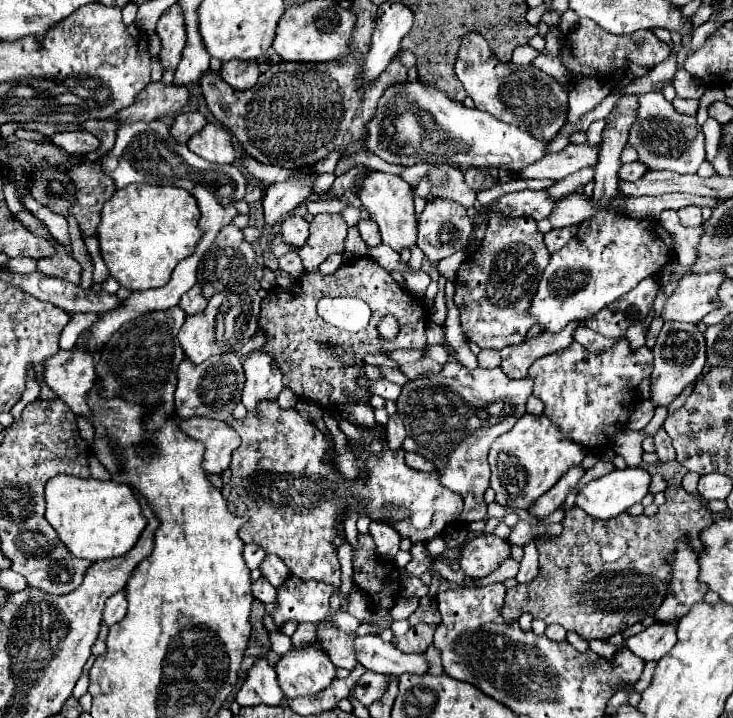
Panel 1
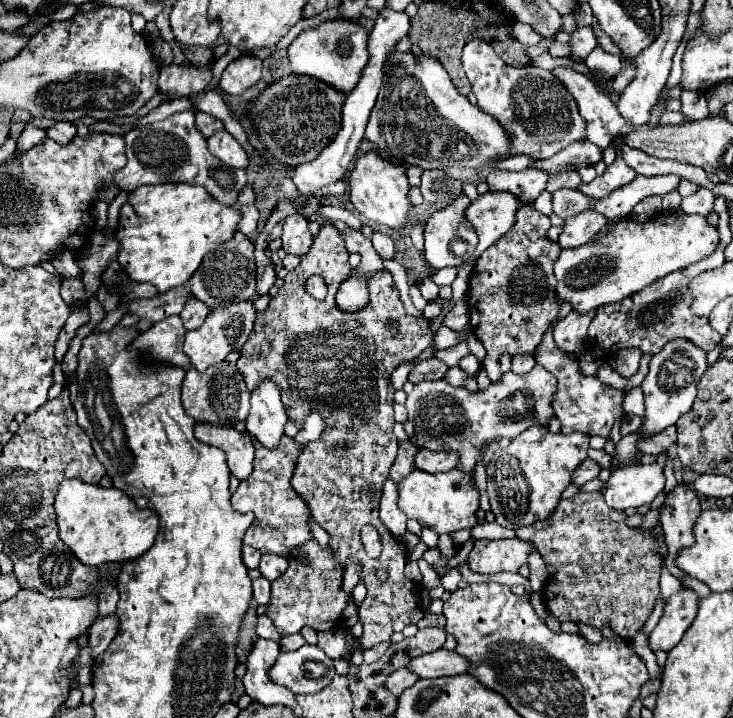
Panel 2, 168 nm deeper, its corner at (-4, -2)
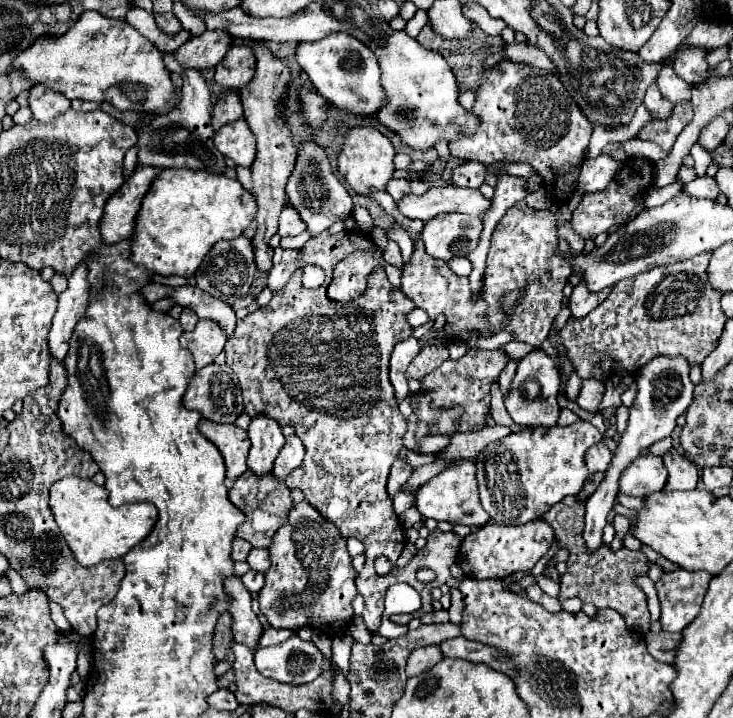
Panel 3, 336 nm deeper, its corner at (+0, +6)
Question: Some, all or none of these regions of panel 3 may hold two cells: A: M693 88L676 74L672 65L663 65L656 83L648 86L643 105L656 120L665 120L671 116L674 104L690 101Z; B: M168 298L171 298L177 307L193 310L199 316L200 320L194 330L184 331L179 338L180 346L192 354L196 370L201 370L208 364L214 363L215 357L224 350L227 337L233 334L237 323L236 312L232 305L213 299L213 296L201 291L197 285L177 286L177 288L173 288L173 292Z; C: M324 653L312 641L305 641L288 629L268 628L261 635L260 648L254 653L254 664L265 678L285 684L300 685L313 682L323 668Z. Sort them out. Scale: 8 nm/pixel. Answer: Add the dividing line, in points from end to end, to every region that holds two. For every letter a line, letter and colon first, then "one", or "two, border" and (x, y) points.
A: two, border (656, 83), (660, 93), (673, 104)
B: two, border (200, 319), (214, 319), (228, 336)
C: two, border (296, 635), (292, 635), (274, 645), (260, 648)

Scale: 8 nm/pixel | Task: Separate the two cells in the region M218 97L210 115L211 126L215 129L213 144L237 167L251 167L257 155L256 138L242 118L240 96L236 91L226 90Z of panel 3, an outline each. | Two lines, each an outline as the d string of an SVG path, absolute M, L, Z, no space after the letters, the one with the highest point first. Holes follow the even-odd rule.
M226 90L218 97L213 114L210 115L210 123L215 130L225 124L240 120L244 116L238 92Z
M243 118L216 129L213 144L237 167L251 167L257 155L256 138Z

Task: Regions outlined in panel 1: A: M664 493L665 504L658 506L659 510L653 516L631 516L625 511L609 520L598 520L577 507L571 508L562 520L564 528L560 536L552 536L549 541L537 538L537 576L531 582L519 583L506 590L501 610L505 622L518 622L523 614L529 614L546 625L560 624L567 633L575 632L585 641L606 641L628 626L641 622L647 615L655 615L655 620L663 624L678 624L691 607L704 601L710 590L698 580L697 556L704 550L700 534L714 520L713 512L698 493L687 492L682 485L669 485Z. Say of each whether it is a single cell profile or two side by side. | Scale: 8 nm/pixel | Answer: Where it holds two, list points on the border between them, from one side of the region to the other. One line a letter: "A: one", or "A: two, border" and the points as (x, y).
A: two, border (697, 555), (683, 538), (675, 544), (671, 571), (672, 577), (667, 593), (655, 614)

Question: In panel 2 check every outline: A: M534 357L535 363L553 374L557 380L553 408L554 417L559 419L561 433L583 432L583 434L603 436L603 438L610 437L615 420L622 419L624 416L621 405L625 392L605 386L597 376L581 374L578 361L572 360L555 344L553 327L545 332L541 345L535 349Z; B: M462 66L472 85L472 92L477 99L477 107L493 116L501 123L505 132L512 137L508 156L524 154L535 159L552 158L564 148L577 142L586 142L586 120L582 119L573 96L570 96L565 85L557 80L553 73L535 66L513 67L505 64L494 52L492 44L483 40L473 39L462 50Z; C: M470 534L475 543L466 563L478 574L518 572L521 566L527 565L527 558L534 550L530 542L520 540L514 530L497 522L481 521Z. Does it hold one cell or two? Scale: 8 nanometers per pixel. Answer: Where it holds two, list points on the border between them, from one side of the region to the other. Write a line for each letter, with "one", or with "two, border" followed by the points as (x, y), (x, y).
A: one
B: one
C: two, border (515, 537), (477, 539), (475, 541)

